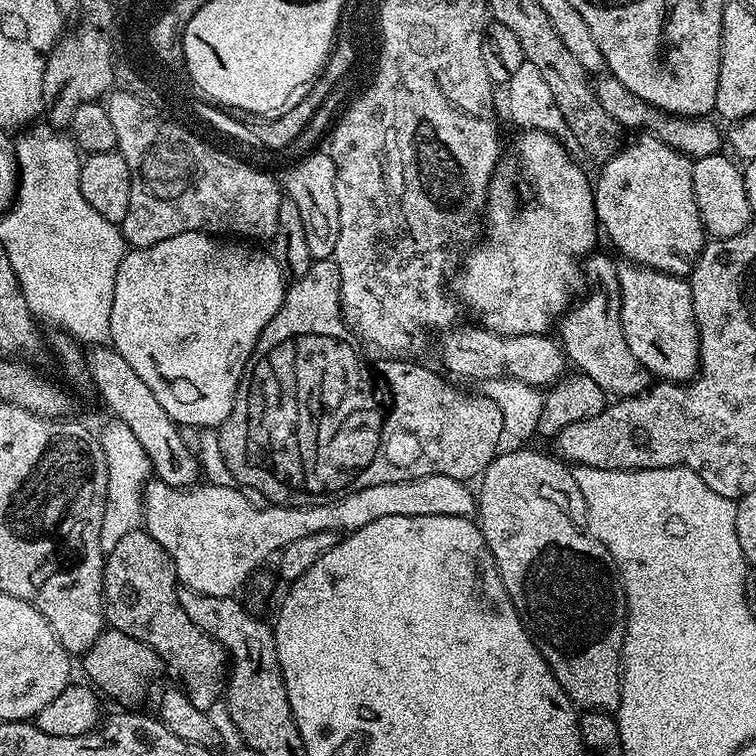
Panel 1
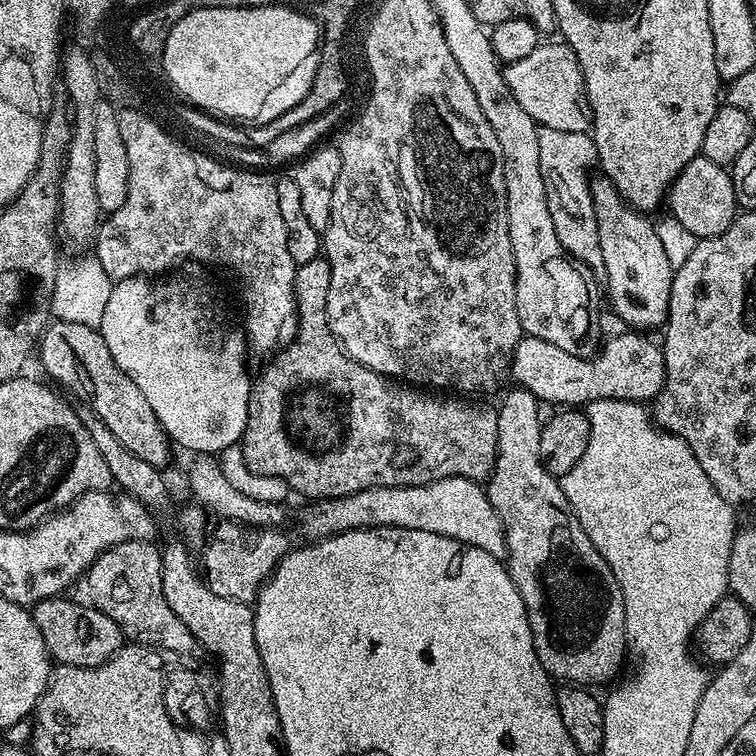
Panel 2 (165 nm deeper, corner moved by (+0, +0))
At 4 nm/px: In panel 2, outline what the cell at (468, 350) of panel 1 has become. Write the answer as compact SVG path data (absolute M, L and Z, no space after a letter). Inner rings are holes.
M624 330L621 336L614 337L605 348L603 345L598 354L591 358L585 358L570 354L542 338L525 335L516 344L516 353L513 354L510 365L510 376L511 379L516 379L513 381L519 387L525 388L530 394L534 394L537 400L545 405L587 406L596 400L651 402L656 399L664 385L664 349L657 341L655 344L648 336L651 335L640 330Z

